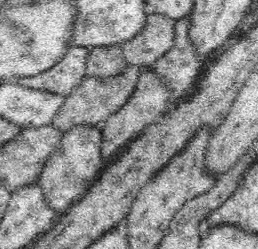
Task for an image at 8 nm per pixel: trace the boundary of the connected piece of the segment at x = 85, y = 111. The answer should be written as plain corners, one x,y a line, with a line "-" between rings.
130,66
115,76
99,78
98,76
86,75
83,82
73,89
73,92
66,96
63,106
55,114
52,125
62,133
71,130
73,126
88,124
89,126
101,126
112,114
115,114
131,96
135,90
135,84
139,82
140,67

